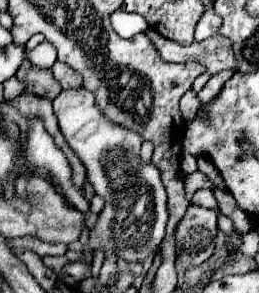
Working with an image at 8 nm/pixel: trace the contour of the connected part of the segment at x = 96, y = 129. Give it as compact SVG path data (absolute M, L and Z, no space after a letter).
M85 88L63 90L53 100L53 110L65 140L85 164L89 182L95 192L107 200L99 214L99 222L91 232L91 248L95 250L97 244L101 244L107 250L107 246L113 248L115 244L115 254L123 256L127 262L141 262L155 254L155 248L165 236L167 224L165 188L161 186L159 170L151 162L139 162L141 136L109 124L109 120L97 110L93 94Z

